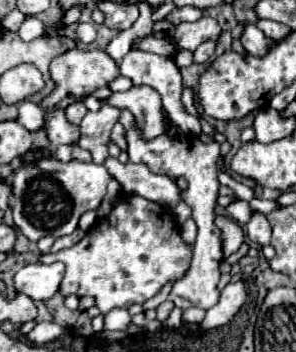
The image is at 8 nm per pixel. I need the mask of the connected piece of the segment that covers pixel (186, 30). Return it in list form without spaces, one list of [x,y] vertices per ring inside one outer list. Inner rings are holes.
[[[202,17],[194,23],[180,23],[176,27],[174,33],[174,41],[180,49],[188,49],[194,51],[200,43],[210,41],[210,39],[218,39],[220,37],[220,25],[216,19],[212,17]]]

